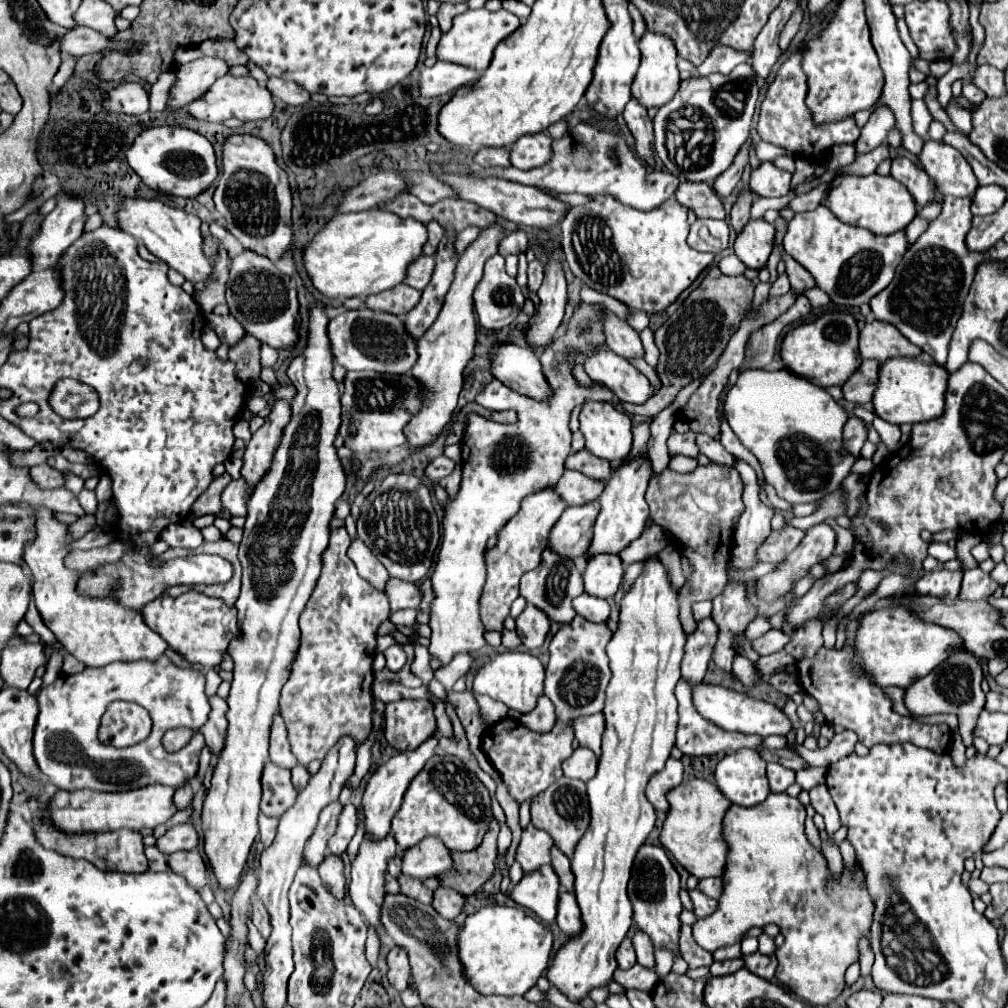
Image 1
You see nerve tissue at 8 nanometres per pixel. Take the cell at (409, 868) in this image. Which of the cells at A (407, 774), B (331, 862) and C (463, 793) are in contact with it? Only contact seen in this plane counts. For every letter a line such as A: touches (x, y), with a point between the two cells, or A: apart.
A: apart
B: apart
C: touches (430, 836)

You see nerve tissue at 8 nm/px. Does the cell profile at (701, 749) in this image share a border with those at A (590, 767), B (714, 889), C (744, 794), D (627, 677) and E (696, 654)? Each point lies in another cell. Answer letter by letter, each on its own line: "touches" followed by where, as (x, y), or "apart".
A: apart
B: apart
C: touches (741, 748)
D: touches (677, 711)
E: touches (687, 683)

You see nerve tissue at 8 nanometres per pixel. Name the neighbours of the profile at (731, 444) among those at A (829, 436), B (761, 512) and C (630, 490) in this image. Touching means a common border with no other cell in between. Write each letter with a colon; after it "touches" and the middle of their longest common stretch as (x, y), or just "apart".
A: touches (745, 446)
B: touches (757, 480)
C: apart

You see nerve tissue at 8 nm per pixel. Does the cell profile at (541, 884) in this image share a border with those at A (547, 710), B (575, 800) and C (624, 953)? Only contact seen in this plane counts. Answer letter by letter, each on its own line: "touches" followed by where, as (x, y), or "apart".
A: apart
B: apart
C: apart

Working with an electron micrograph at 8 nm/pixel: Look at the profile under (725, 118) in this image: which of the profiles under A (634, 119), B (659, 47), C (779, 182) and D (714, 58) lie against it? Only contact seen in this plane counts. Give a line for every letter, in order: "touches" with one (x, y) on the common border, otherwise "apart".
A: touches (654, 136)
B: touches (672, 97)
C: apart
D: touches (722, 73)

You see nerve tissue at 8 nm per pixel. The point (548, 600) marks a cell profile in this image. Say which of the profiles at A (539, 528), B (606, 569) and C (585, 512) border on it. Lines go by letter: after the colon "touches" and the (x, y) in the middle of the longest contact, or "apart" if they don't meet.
A: touches (531, 570)
B: touches (583, 582)
C: touches (559, 553)

